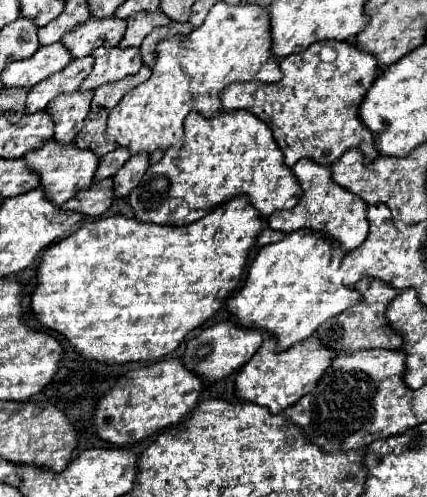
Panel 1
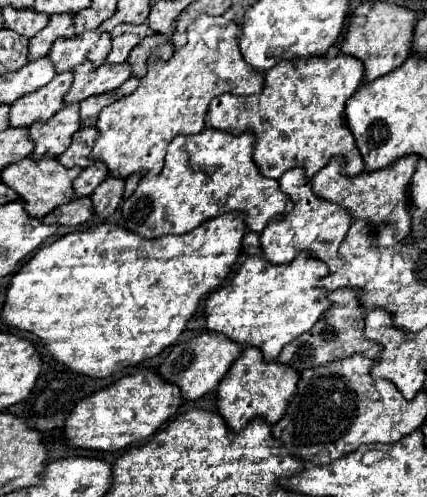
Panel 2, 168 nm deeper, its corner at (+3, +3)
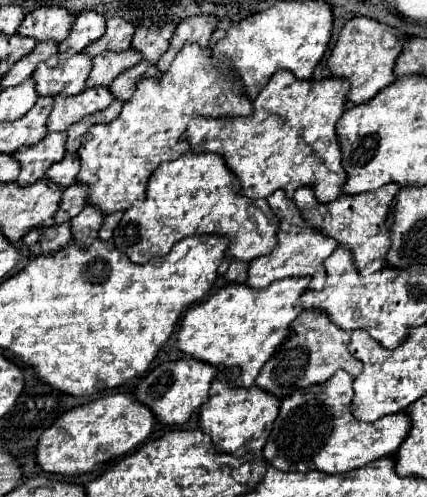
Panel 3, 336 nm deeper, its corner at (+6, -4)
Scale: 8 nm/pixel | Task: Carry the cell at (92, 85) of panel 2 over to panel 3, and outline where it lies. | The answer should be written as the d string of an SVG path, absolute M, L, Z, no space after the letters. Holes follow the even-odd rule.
M91 87L71 97L57 95L47 127L49 131L65 131L69 125L81 121L85 115L91 115L95 111L109 107L113 99L115 97L109 91L109 87Z

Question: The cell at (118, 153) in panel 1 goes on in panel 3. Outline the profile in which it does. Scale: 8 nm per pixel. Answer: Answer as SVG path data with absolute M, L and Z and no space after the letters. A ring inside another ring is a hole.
M75 183L75 185L67 187L63 191L63 199L61 199L59 211L55 215L55 223L71 221L81 211L81 207L85 207L85 199L87 199L87 185L85 183Z

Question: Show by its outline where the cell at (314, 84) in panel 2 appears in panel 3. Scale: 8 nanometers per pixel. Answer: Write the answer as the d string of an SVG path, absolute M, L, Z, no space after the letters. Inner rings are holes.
M277 71L257 95L249 117L225 121L217 117L195 117L185 137L191 141L193 151L225 155L229 169L241 179L243 195L247 197L269 197L277 189L285 189L293 197L299 187L313 185L317 201L335 201L347 181L335 131L335 123L345 111L347 95L349 83L343 77L315 81L297 79L289 71Z

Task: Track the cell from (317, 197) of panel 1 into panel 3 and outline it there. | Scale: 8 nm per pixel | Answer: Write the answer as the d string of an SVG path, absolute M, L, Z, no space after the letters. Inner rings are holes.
M277 189L275 193L271 193L267 197L267 201L269 201L271 209L281 219L281 227L279 227L279 233L277 233L277 245L269 255L257 257L249 263L247 285L261 289L261 287L267 287L275 279L311 275L313 279L311 279L309 289L319 289L327 281L327 271L323 267L323 261L335 251L337 241L333 237L325 235L323 231L315 231L313 227L309 227L309 223L305 223L305 217L301 215L301 209L297 207L297 203L293 203L293 199L289 199L283 189Z

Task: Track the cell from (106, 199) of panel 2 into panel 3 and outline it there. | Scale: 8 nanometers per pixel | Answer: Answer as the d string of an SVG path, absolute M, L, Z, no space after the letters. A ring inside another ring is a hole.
M85 205L85 209L71 219L71 231L73 231L73 239L77 245L85 247L85 243L93 243L97 239L97 233L103 225L103 213L99 211L99 207L93 205Z

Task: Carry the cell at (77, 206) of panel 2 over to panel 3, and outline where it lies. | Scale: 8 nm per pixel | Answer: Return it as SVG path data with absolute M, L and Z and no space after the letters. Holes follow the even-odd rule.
M61 223L61 225L53 225L53 227L37 227L33 231L29 231L23 237L23 243L35 253L53 253L65 245L69 245L73 239L71 233L71 223Z

